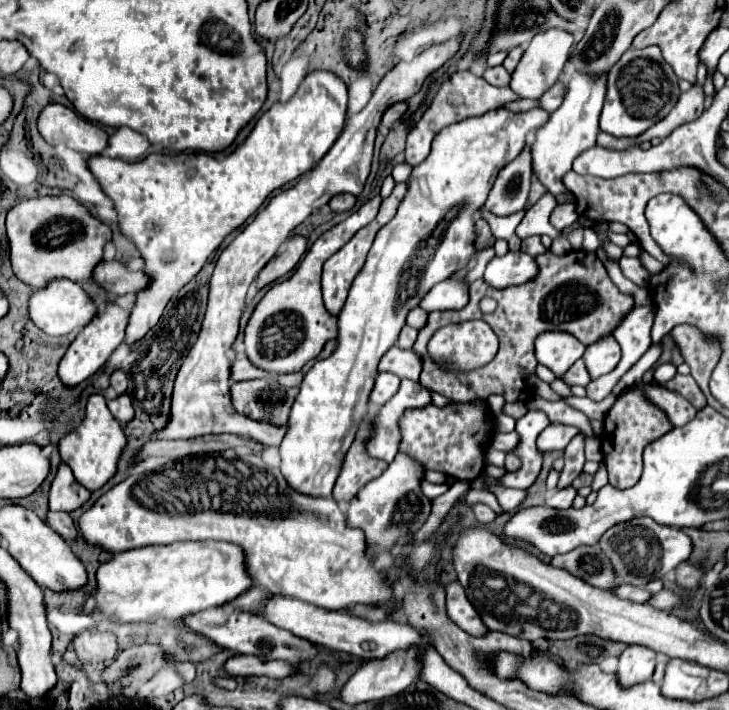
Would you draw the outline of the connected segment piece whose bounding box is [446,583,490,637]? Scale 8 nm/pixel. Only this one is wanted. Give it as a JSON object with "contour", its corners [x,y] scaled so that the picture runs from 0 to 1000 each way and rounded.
{"contour":[[[620,821],[612,827],[612,858],[615,858],[615,869],[642,894],[667,897],[672,892],[672,886],[664,883],[664,877],[658,875],[658,866],[642,846],[631,821]]]}

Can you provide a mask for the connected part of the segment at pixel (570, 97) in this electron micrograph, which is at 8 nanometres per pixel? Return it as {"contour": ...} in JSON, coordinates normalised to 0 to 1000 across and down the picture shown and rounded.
{"contour":[[[793,106],[779,117],[779,131],[771,142],[771,148],[754,162],[752,173],[735,185],[733,201],[727,204],[730,218],[730,241],[738,249],[738,255],[752,263],[757,275],[774,275],[779,272],[771,249],[785,238],[785,227],[801,215],[804,210],[818,204],[818,187],[820,187],[820,162],[826,156],[831,131],[831,106],[829,111],[807,111],[807,106]]]}

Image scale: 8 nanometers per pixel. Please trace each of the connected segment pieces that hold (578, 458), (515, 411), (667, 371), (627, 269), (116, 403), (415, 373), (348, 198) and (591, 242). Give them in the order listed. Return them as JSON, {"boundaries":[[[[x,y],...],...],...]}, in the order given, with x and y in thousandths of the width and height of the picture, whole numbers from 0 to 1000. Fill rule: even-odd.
{"boundaries":[[[[796,607],[776,630],[774,635],[774,663],[768,666],[768,677],[765,677],[765,689],[782,683],[787,677],[790,669],[798,666],[801,658],[801,610]]],[[[715,566],[697,568],[690,573],[690,580],[695,585],[700,585],[705,590],[712,590],[723,582],[724,576],[720,569]]],[[[908,511],[908,514],[903,514],[900,523],[897,523],[897,535],[903,537],[904,542],[911,542],[911,539],[919,537],[925,528],[927,528],[927,514],[922,514],[922,511]]],[[[853,362],[850,365],[850,379],[853,379],[856,390],[870,396],[872,401],[886,401],[889,399],[889,382],[883,379],[883,373],[878,370],[875,362]]],[[[176,554],[162,556],[159,562],[148,565],[148,576],[151,576],[151,582],[159,587],[167,600],[176,594],[176,590],[181,590],[181,585],[184,585],[181,562],[178,562]]],[[[538,489],[519,511],[519,525],[524,525],[524,523],[540,525],[549,534],[573,537],[576,523],[579,523],[579,511],[576,511],[576,503],[565,492]]],[[[464,272],[464,275],[458,275],[458,280],[450,289],[453,289],[453,294],[458,300],[472,300],[475,294],[483,294],[486,286],[488,286],[486,275],[480,275],[480,272]]],[[[804,320],[801,323],[801,342],[798,342],[798,351],[801,354],[818,354],[823,348],[823,339],[820,339],[820,331],[815,328],[815,323],[809,323],[809,320]]]]}

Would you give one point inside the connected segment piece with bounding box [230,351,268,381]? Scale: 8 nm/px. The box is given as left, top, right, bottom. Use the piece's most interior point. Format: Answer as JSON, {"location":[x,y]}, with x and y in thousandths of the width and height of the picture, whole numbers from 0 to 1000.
{"location":[332,520]}

